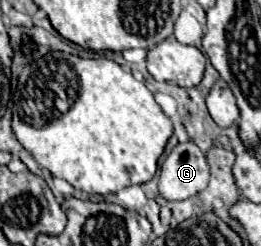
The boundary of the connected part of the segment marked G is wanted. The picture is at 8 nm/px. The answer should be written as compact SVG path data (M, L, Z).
M187 141L179 143L161 163L159 195L169 201L183 201L201 193L209 183L209 165L201 149Z

